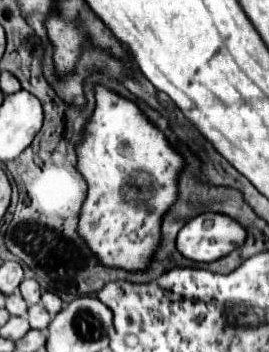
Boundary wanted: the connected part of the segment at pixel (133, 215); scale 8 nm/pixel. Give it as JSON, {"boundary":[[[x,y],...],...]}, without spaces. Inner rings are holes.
{"boundary":[[[95,85],[93,89],[95,111],[81,131],[81,141],[75,145],[77,171],[87,183],[77,235],[101,265],[147,271],[163,239],[161,219],[177,201],[177,183],[185,161],[133,101],[105,85]]]}

